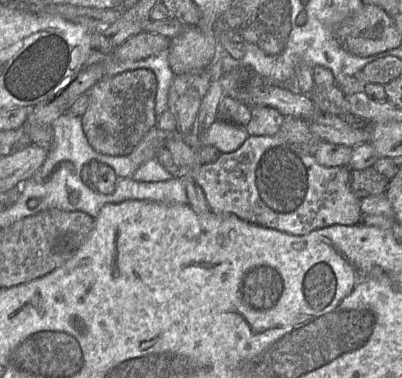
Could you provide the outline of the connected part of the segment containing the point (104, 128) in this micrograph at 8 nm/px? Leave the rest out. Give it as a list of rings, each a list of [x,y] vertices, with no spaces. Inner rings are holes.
[[[148,69],[126,71],[97,82],[88,92],[89,105],[81,116],[84,134],[92,148],[110,156],[130,154],[156,124],[156,93],[156,76]]]

